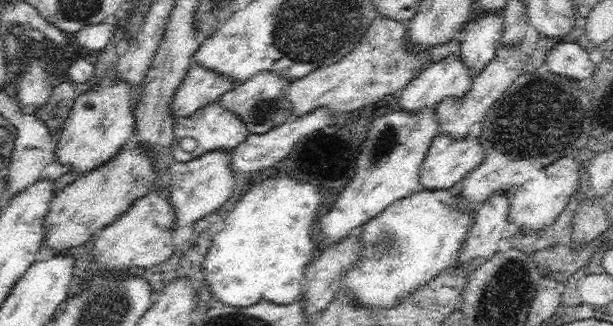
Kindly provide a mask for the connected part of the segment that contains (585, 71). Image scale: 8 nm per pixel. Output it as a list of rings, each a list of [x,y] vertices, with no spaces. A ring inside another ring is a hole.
[[[559,40],[547,55],[546,66],[549,71],[564,75],[567,79],[587,79],[593,75],[595,65],[580,43]]]

